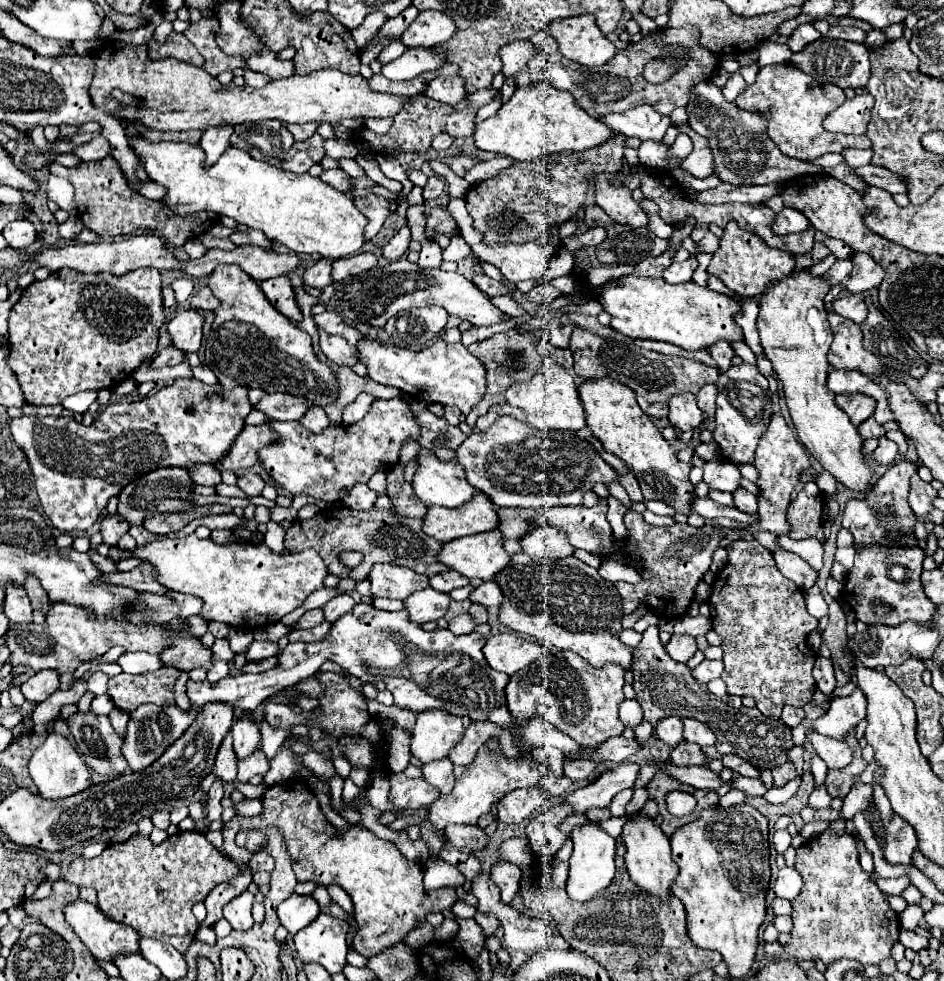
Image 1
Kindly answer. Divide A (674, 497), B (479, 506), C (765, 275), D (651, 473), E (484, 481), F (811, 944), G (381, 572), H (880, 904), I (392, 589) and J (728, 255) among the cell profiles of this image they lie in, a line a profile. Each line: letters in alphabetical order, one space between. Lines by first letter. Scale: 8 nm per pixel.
A D
B
C J
E
F H
G I

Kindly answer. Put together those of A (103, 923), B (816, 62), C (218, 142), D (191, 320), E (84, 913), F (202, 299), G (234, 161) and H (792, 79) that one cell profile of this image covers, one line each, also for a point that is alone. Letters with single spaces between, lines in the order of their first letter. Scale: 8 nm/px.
A E
B
C
D
F
G
H

